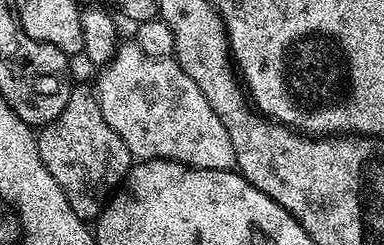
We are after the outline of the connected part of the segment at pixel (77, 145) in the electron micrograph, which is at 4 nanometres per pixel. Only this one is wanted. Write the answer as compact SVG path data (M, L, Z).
M73 87L59 118L39 129L36 145L42 158L42 166L46 166L46 170L50 170L50 178L54 178L58 186L62 186L66 202L70 202L70 210L74 210L74 214L78 214L78 218L85 222L95 221L108 203L110 194L115 193L125 183L128 170L134 163L134 157L126 142L122 142L122 138L118 138L118 134L110 130L110 122L102 118L102 106L96 100L95 91L91 87Z

